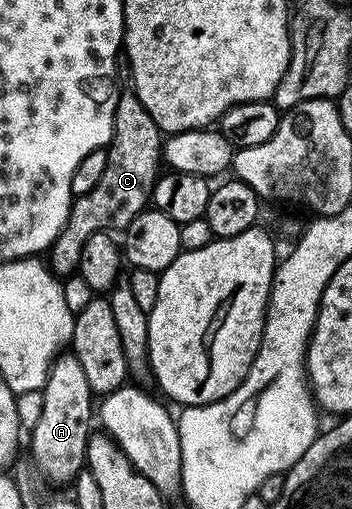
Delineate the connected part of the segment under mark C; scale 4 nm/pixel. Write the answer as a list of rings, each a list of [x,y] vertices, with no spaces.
[[[121,90],[116,96],[116,112],[112,126],[112,142],[108,144],[106,169],[98,185],[90,193],[73,198],[68,211],[68,220],[58,233],[50,248],[52,263],[50,270],[57,277],[68,277],[79,268],[82,245],[94,233],[106,231],[123,232],[134,221],[134,217],[149,206],[152,187],[162,171],[162,133],[146,113],[146,105],[136,95],[135,90]]]

